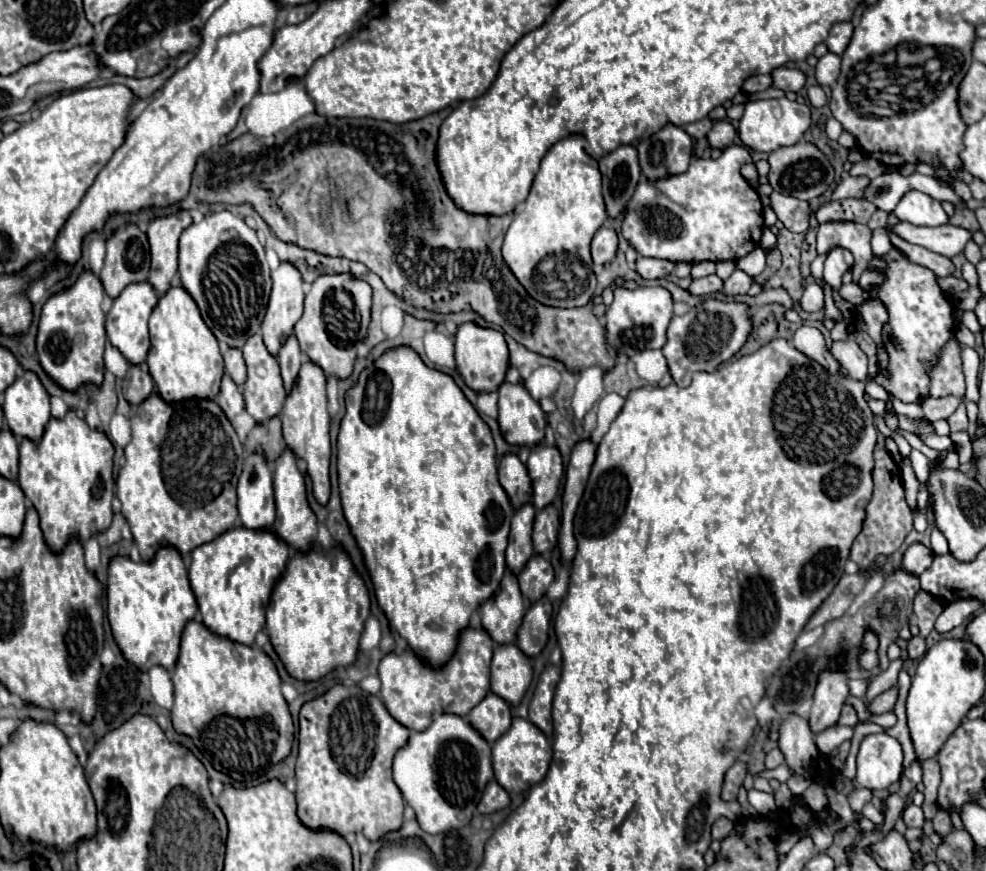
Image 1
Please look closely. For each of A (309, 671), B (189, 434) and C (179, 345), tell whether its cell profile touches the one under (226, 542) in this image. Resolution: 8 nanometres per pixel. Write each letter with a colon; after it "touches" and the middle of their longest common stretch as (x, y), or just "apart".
A: touches (272, 591)
B: touches (211, 541)
C: apart

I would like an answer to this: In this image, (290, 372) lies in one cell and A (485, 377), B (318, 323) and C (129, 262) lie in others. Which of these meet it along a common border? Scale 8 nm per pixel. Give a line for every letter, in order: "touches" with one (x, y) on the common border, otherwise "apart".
A: apart
B: touches (299, 346)
C: apart

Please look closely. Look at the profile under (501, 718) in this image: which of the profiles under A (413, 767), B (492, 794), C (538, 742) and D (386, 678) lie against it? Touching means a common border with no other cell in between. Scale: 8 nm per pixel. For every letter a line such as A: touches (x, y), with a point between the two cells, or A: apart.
A: touches (477, 731)
B: apart
C: touches (504, 732)
D: touches (477, 703)

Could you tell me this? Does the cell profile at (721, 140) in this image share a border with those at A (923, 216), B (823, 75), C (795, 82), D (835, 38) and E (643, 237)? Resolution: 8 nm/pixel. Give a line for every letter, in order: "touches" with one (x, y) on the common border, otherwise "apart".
A: apart
B: apart
C: apart
D: apart
E: touches (726, 147)

